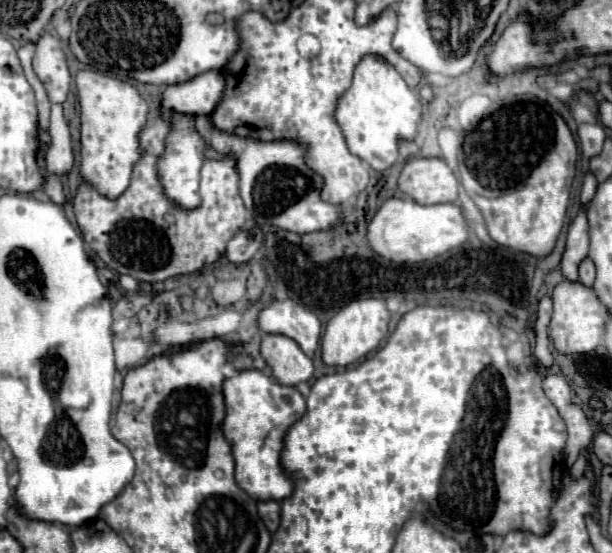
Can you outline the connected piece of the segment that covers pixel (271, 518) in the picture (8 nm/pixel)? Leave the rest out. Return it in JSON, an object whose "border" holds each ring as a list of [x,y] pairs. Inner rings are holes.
{"border":[[[259,501],[257,511],[259,511],[259,517],[265,521],[267,529],[271,533],[275,533],[277,527],[279,527],[279,515],[281,515],[279,503],[277,501]]]}

